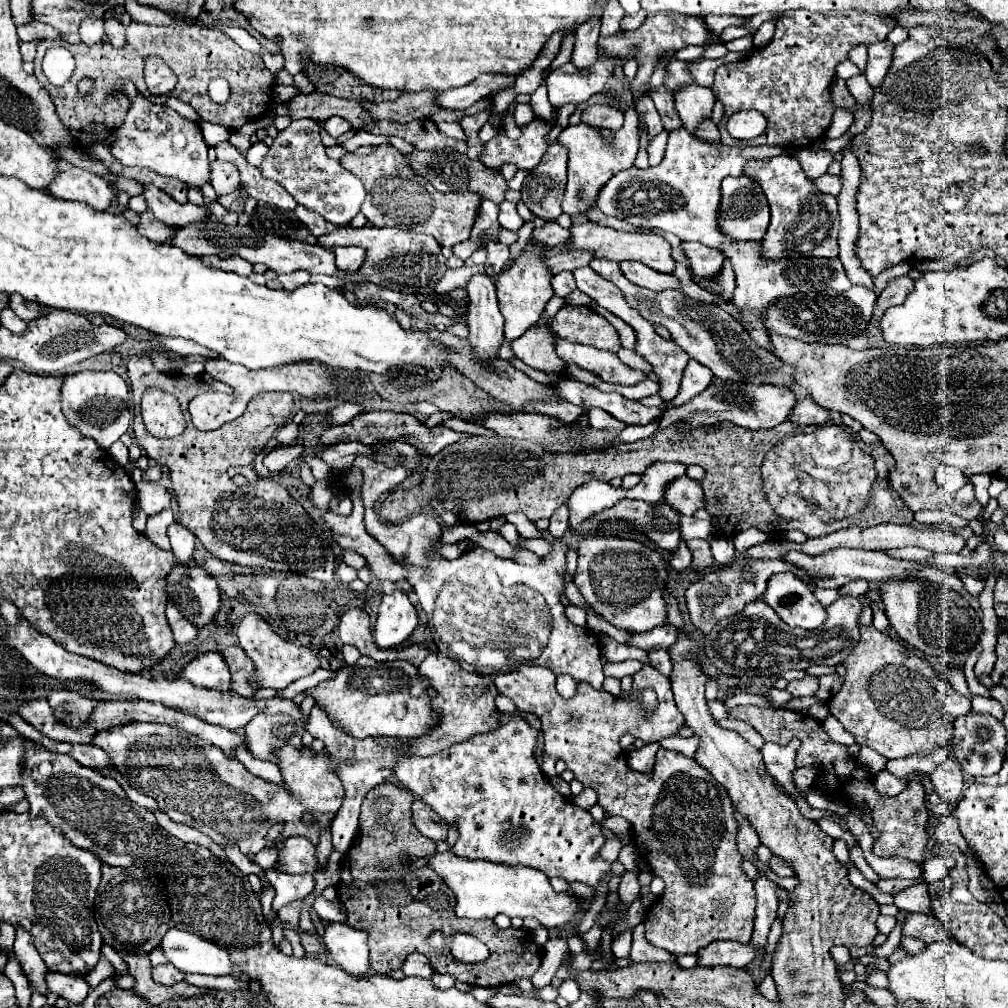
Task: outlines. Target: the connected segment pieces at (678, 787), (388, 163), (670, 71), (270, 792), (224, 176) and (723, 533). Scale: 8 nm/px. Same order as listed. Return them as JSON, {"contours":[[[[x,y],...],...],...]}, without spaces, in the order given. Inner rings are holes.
{"contours":[[[[520,665],[512,673],[496,675],[494,681],[500,695],[510,697],[518,709],[532,711],[540,717],[544,735],[542,771],[548,777],[554,777],[554,763],[562,759],[584,787],[598,793],[598,805],[602,805],[610,815],[624,817],[634,827],[634,839],[640,847],[638,855],[650,865],[652,873],[664,881],[662,897],[648,909],[644,920],[648,943],[670,953],[696,953],[716,939],[748,943],[754,923],[756,891],[754,883],[740,867],[742,855],[736,847],[738,821],[734,819],[728,791],[694,757],[686,757],[684,753],[670,749],[658,749],[652,777],[630,771],[618,741],[626,735],[628,719],[642,719],[638,705],[632,701],[612,699],[610,693],[596,691],[592,685],[586,685],[586,681],[578,681],[576,695],[572,699],[564,699],[556,691],[556,675],[550,669],[536,665]]],[[[380,145],[376,153],[366,157],[348,153],[340,159],[340,163],[344,169],[362,179],[366,187],[362,213],[374,227],[400,227],[416,233],[428,233],[444,247],[454,247],[456,243],[462,243],[470,237],[482,203],[480,193],[436,191],[430,181],[424,181],[424,177],[412,171],[408,159],[392,145]]],[[[672,61],[672,65],[668,65],[664,87],[670,93],[678,93],[684,85],[692,85],[692,83],[696,81],[690,75],[690,61]]],[[[128,723],[122,727],[114,727],[110,731],[102,731],[96,735],[94,745],[104,749],[110,761],[116,765],[120,775],[130,783],[130,787],[138,789],[140,793],[152,797],[160,809],[176,823],[190,825],[198,829],[200,833],[208,835],[216,845],[238,845],[242,855],[246,855],[250,861],[254,855],[268,847],[266,833],[274,823],[284,823],[282,837],[294,837],[302,835],[312,841],[312,845],[318,847],[320,843],[320,831],[330,827],[332,817],[342,805],[344,799],[344,787],[336,775],[336,769],[344,763],[330,759],[328,751],[314,751],[312,747],[292,747],[284,745],[276,749],[276,765],[282,773],[284,785],[270,783],[266,779],[254,777],[238,759],[232,759],[224,755],[224,751],[210,741],[204,741],[196,735],[188,735],[182,729],[176,729],[172,725],[158,725],[158,723]],[[304,811],[312,813],[312,825],[302,823]]],[[[214,161],[210,183],[218,197],[234,193],[240,187],[240,175],[238,175],[236,165],[226,163],[226,161]]],[[[724,421],[714,423],[710,431],[706,431],[704,427],[696,427],[686,433],[682,433],[680,425],[670,425],[668,429],[660,429],[656,437],[618,445],[616,449],[610,449],[606,453],[548,453],[536,443],[508,439],[500,439],[500,445],[490,451],[458,451],[454,447],[446,447],[430,459],[430,469],[424,473],[424,481],[420,487],[408,491],[396,489],[386,497],[380,507],[380,519],[400,523],[410,515],[420,513],[422,507],[426,507],[432,499],[438,499],[444,503],[446,509],[450,509],[468,523],[478,521],[476,517],[488,513],[488,509],[502,517],[512,511],[522,511],[532,523],[536,523],[542,517],[552,517],[554,509],[566,503],[572,491],[586,481],[612,481],[614,477],[624,477],[628,473],[644,473],[656,461],[678,461],[684,465],[696,463],[706,471],[700,483],[706,495],[706,511],[710,513],[710,521],[714,525],[712,537],[730,537],[732,533],[740,533],[748,527],[758,527],[766,533],[798,529],[806,533],[806,537],[818,537],[850,525],[910,525],[914,521],[914,513],[904,505],[904,501],[894,493],[892,485],[888,483],[888,475],[894,467],[890,451],[882,445],[866,445],[860,437],[858,443],[862,445],[864,453],[872,455],[878,481],[868,495],[868,505],[860,513],[830,523],[822,521],[818,513],[810,509],[806,509],[806,513],[796,519],[784,519],[776,515],[772,505],[768,505],[768,499],[764,497],[764,485],[760,477],[760,465],[766,455],[766,449],[760,447],[760,429],[752,431]]]]}

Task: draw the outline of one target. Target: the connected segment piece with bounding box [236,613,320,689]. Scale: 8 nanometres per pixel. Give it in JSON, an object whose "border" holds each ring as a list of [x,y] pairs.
{"border":[[[246,613],[240,619],[236,635],[239,646],[246,651],[246,655],[256,665],[252,685],[286,689],[292,681],[296,681],[300,677],[306,677],[306,675],[312,675],[320,667],[320,657],[318,657],[318,653],[314,649],[302,647],[302,645],[296,645],[292,641],[282,639],[278,633],[272,631],[272,627],[258,613]]]}

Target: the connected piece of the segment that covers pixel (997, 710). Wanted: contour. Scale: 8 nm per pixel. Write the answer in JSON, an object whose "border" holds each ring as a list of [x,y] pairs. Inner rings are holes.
{"border":[[[972,695],[972,709],[978,711],[978,713],[990,713],[990,715],[996,715],[998,719],[1004,717],[1004,709],[1002,705],[992,699],[992,697],[980,697],[980,695]]]}

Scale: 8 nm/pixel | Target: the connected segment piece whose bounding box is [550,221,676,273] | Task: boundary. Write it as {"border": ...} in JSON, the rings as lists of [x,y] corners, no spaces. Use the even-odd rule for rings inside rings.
{"border":[[[582,223],[582,225],[574,225],[570,227],[570,233],[572,233],[572,239],[568,245],[564,247],[552,247],[550,253],[562,253],[562,251],[574,251],[574,249],[586,249],[590,253],[594,253],[594,257],[606,257],[610,261],[626,261],[626,259],[632,259],[632,261],[640,261],[660,273],[674,273],[674,267],[676,267],[676,261],[672,259],[672,245],[660,237],[660,235],[642,235],[642,233],[624,233],[624,231],[616,231],[616,229],[610,229],[610,227],[602,227],[598,223]]]}

